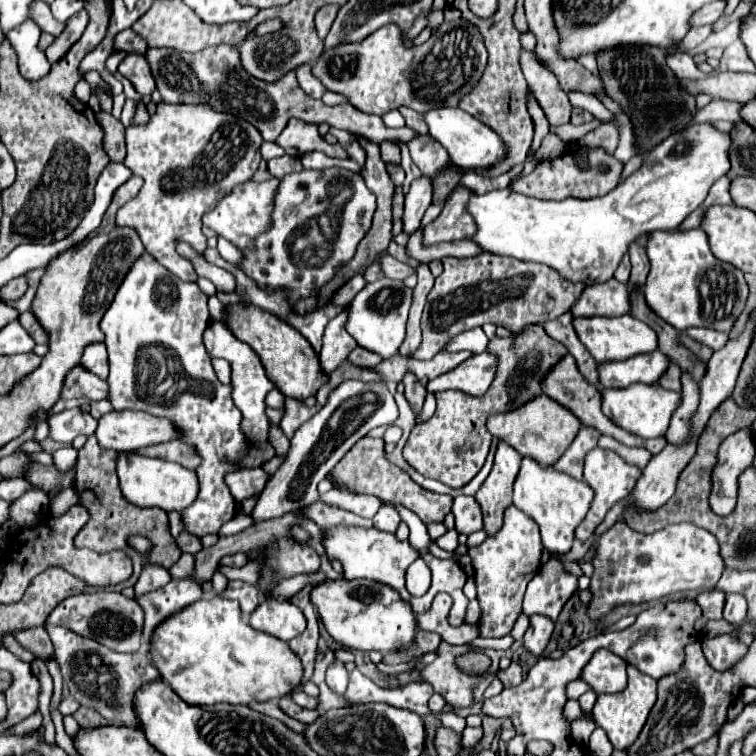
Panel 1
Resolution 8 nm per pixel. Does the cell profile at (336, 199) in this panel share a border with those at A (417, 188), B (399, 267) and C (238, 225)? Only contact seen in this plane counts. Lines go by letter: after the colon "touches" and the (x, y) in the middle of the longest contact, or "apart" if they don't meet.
A: apart
B: apart
C: touches (270, 220)

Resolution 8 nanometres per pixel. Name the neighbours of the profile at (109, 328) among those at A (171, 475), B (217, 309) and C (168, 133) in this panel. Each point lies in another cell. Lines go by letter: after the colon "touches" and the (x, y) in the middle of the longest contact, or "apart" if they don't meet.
A: touches (197, 492)
B: touches (208, 309)
C: touches (167, 268)

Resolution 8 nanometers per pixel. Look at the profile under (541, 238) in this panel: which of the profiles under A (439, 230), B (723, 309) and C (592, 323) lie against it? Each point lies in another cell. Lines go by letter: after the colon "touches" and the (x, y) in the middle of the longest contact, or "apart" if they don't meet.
A: touches (470, 216)
B: touches (662, 230)
C: apart

